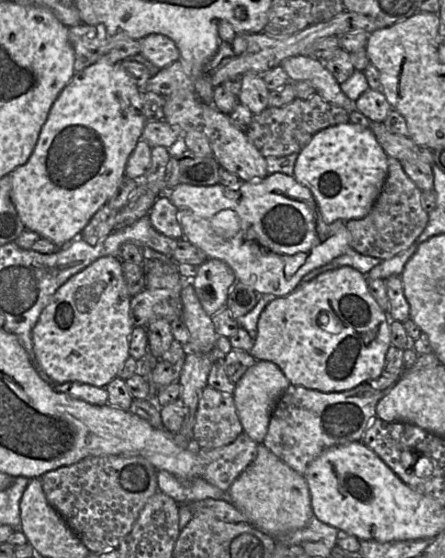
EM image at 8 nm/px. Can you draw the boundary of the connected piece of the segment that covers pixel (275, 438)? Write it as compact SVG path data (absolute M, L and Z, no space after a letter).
M383 374L375 379L341 392L325 393L290 384L272 412L263 445L300 475L324 450L362 441L364 433L376 418L376 406L398 382L402 374Z

